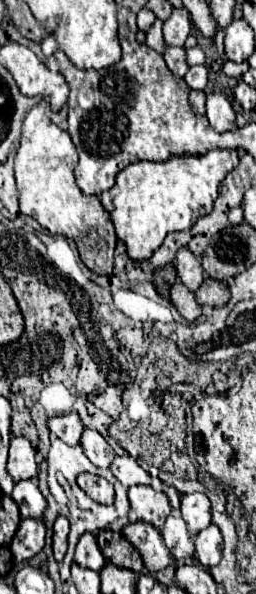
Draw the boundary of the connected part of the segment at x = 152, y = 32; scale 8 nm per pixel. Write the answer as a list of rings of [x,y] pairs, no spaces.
[[[155,19],[155,23],[151,25],[151,29],[147,31],[147,45],[153,47],[155,51],[163,53],[165,51],[165,43],[163,43],[163,35],[161,35],[161,27],[163,27],[163,21]]]

